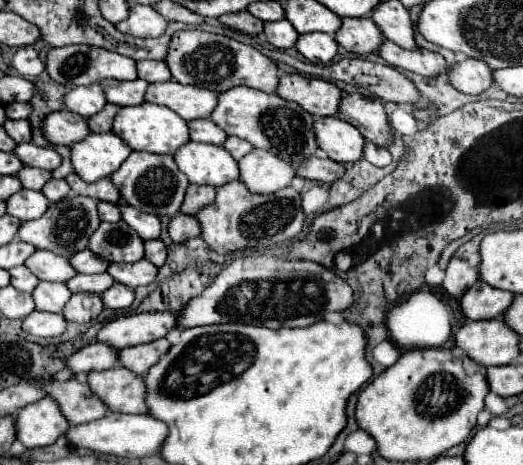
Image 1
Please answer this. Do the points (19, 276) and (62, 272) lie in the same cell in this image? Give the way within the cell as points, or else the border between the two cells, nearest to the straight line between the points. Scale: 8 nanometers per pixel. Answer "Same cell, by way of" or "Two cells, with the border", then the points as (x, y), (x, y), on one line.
Two cells, with the border (24, 265), (36, 277), (38, 277), (39, 282)

